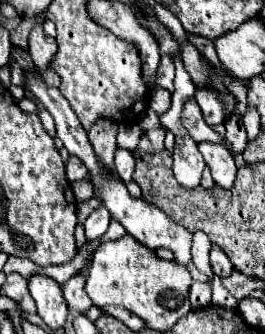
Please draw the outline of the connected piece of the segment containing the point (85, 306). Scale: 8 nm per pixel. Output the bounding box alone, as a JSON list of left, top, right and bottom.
[61,274,93,312]

